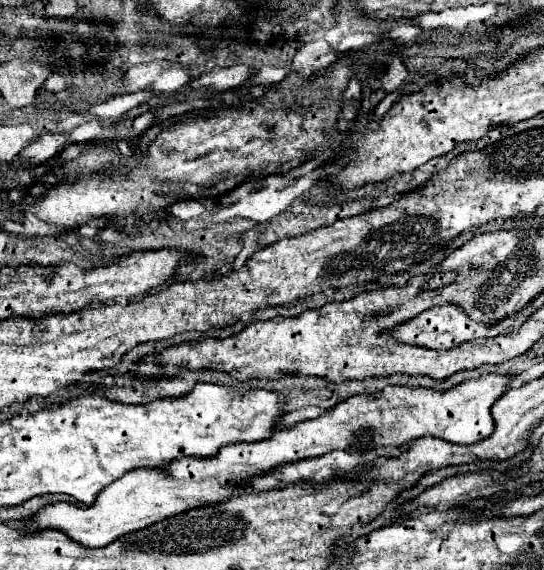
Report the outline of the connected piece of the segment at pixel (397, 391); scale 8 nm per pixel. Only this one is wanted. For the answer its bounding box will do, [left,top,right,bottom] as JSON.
[19,374,513,548]

